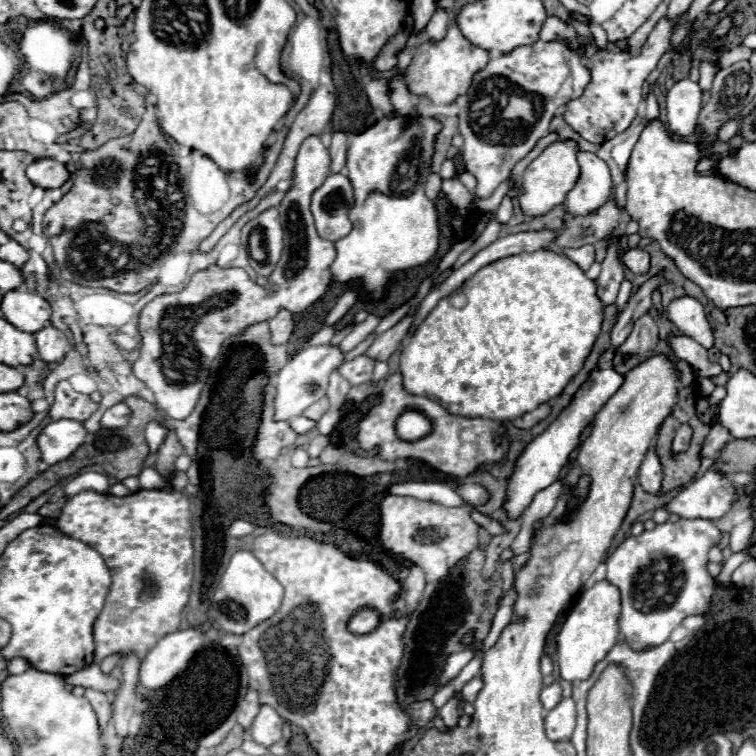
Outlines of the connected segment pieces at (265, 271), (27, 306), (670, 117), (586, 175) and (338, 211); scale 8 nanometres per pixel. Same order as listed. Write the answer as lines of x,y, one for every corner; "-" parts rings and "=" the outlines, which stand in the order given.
269,208
269,210
261,212
257,218
253,218
251,222
247,222
243,226
243,230
241,230
241,244
245,248
247,248
247,242
249,242
249,234
253,230
261,232
263,246
267,250
267,262
255,262
255,260
249,260
249,262
251,262
253,270
259,276
269,278
271,272
275,270
279,258
281,258
281,252
283,252
283,228
281,228
281,222
279,222
277,208
=
17,288
3,296
1,314
7,322
17,326
19,330
33,334
49,324
51,306
39,294
=
685,78
679,80
667,92
667,126
675,136
691,136
701,110
703,90
697,82
=
579,152
579,166
581,176
567,194
567,212
571,216
589,216
609,200
613,182
609,166
591,152
=
329,174
327,180
313,192
311,212
321,238
341,240
353,230
349,210
353,208
353,186
345,174

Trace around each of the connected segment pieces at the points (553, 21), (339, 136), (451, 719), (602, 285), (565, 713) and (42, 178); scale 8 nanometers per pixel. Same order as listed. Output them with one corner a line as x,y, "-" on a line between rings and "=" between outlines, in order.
547,16
547,20
545,20
543,26
541,26
539,38
545,40
545,42
549,42
549,40
557,40
557,38
559,38
559,40
565,40
571,48
579,46
579,42
577,42
577,34
575,34
573,26
567,24
567,22
563,22
563,20
557,18
557,16
=
333,132
329,152
331,152
331,170
341,172
345,166
345,156
347,156
347,134
345,132
=
451,698
451,700
449,700
449,702
439,710
439,716
443,718
443,722
445,722
449,728
455,728
457,722
459,722
457,704
459,704
459,700
457,700
457,698
=
611,236
609,238
609,246
607,246
607,256
601,262
603,270
597,278
597,296
601,298
601,302
611,304
617,298
619,292
619,284
625,276
625,268
623,262
619,258
619,238
=
563,698
553,710
545,714
545,734
549,740
569,740
575,728
575,702
=
43,158
27,168
27,178
39,188
61,188
69,180
69,170
53,158

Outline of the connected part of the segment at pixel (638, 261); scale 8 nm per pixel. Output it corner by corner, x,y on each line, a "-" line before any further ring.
631,248
629,252
625,252
623,262
633,274
647,274
649,270
649,254
641,248

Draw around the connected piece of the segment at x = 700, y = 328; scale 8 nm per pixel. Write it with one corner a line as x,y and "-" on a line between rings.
683,296
683,298
673,300
665,314
685,336
691,336
701,346
711,348
713,346
713,334
709,330
707,320
703,316
699,318
697,312
703,312
703,306
695,298

